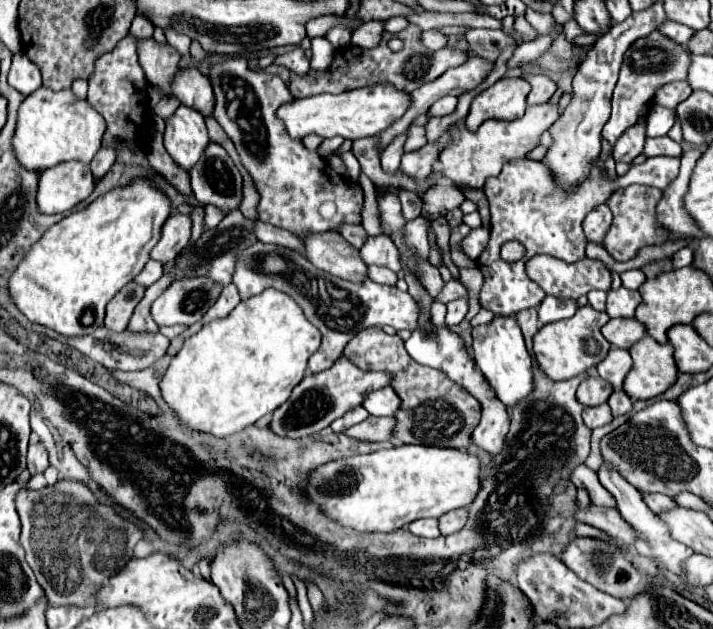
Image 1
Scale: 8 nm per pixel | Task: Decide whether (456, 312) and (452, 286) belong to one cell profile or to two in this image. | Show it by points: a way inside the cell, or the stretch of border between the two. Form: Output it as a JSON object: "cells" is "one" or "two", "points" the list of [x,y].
{"cells":"two","points":[[447,305],[450,302],[453,302],[454,300],[457,300],[458,298],[467,295]]}

